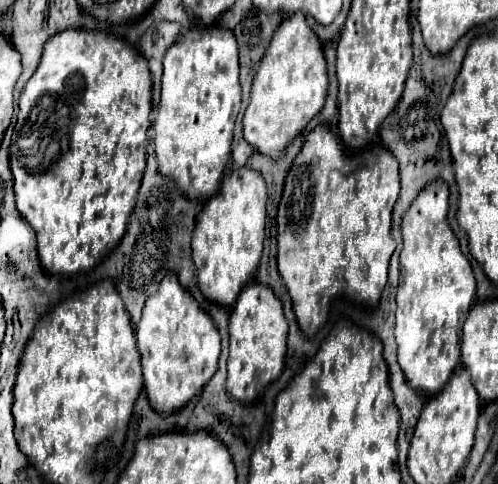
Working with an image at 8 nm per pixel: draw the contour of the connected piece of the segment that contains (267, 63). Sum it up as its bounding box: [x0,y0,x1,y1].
[244,14,328,158]

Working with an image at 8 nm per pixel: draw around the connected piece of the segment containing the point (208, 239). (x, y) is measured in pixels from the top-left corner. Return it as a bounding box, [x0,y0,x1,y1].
[192,168,266,308]

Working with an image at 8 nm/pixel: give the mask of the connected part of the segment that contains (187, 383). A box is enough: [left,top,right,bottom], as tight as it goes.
[136,274,220,416]

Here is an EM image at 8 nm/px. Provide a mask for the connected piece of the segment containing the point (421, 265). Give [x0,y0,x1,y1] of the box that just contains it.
[396,180,476,394]

